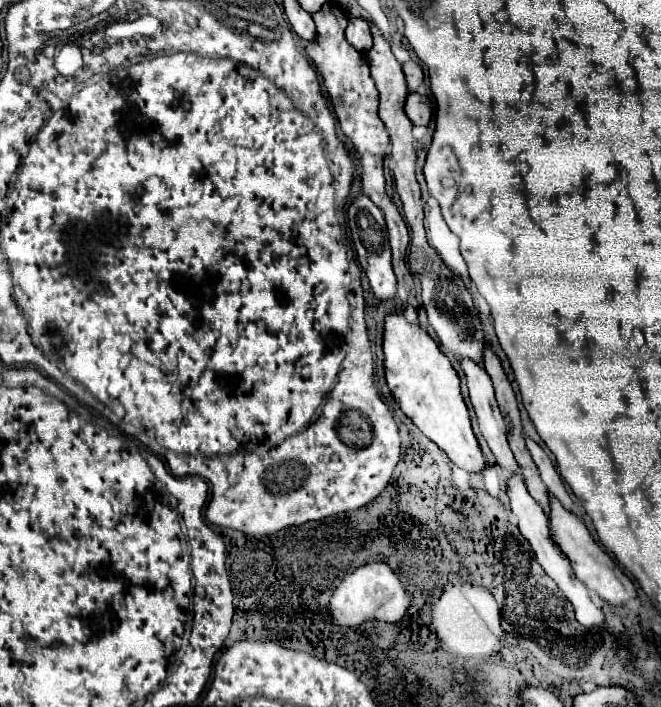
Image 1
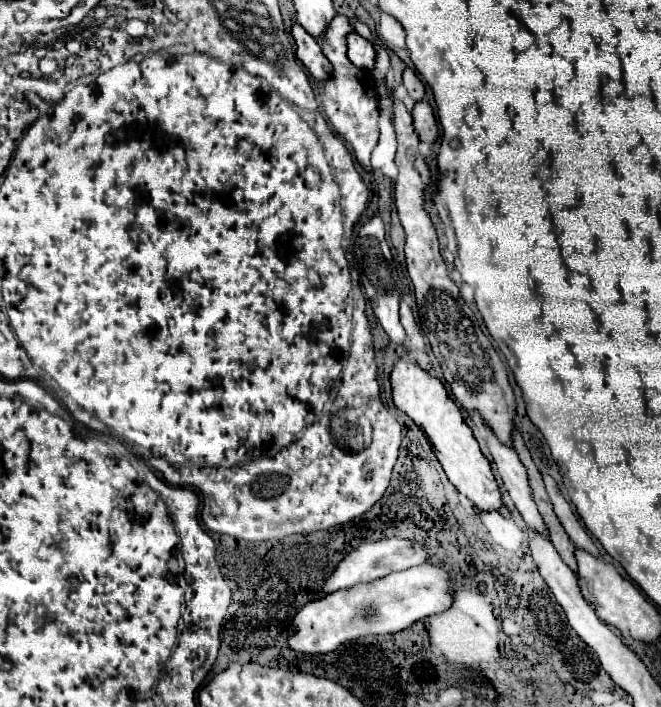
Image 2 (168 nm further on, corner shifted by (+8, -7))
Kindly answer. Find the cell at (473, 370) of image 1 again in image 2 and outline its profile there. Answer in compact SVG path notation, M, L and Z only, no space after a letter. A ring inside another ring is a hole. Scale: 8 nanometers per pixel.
M489 432L489 450L491 450L493 460L497 464L501 480L503 480L511 500L515 502L519 514L527 522L527 526L533 532L549 538L549 530L547 530L547 526L545 526L545 522L537 510L533 496L531 496L527 470L523 468L517 452L513 448L507 448L505 444L499 444L499 440L495 440L495 436L491 432Z

